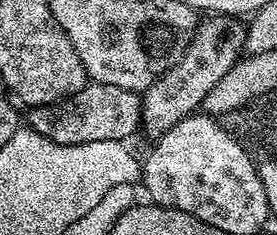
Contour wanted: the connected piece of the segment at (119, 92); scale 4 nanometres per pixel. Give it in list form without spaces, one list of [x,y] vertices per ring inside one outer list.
[[[87,82],[76,93],[58,101],[31,108],[27,113],[29,128],[49,137],[58,144],[80,144],[82,142],[130,139],[130,135],[141,128],[143,96],[127,88]]]

